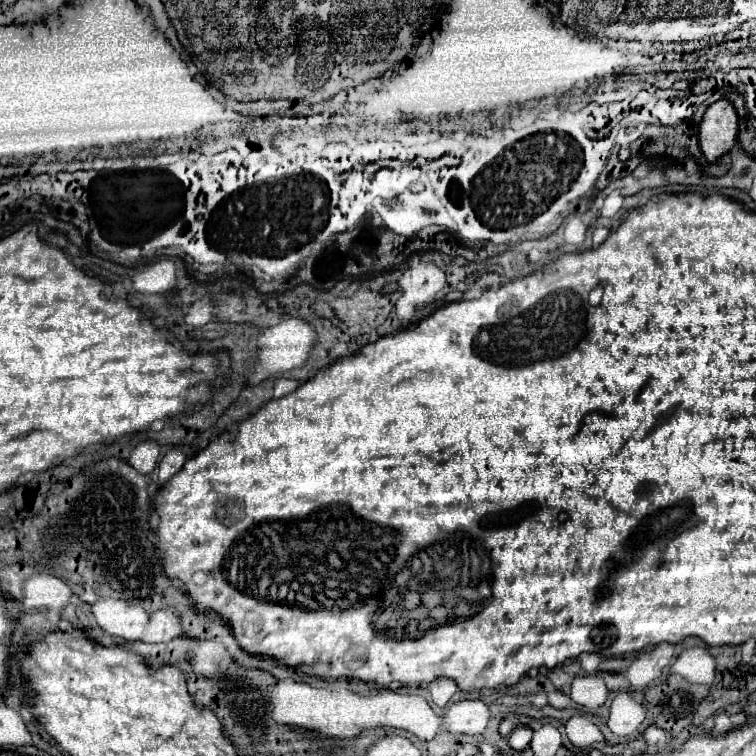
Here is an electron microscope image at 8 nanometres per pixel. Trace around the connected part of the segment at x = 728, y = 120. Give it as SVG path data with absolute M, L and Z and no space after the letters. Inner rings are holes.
M717 100L705 110L699 128L699 146L707 162L715 162L719 156L727 154L737 142L739 116L729 100Z

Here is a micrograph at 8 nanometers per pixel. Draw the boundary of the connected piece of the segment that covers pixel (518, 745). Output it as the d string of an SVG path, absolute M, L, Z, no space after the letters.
M517 726L511 734L509 734L509 746L513 750L525 750L531 742L531 736L533 736L533 730L529 726Z

